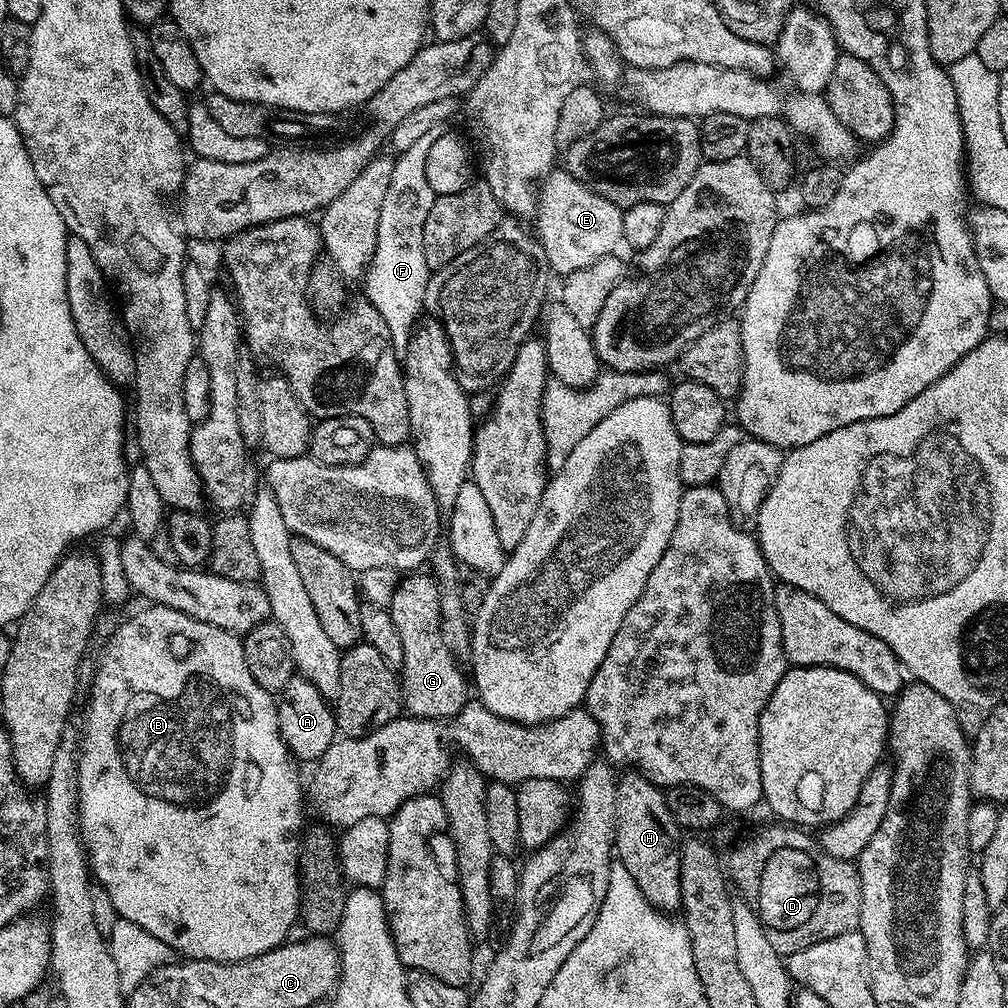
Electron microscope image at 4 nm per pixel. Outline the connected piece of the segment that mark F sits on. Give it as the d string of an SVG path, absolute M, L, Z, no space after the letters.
M436 132L425 134L414 142L414 146L410 146L410 150L395 157L394 174L390 174L390 186L386 189L382 214L378 217L376 250L362 280L363 299L372 304L378 314L382 314L382 322L386 322L386 330L390 330L392 345L400 354L407 353L412 332L422 316L420 307L424 304L424 295L430 292L430 271L423 250L423 231L426 218L438 197L426 178L426 156L436 137Z

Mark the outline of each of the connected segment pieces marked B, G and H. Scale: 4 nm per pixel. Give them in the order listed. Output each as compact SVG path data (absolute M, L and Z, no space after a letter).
M144 606L144 607L148 607L148 608L144 608L144 609L142 609L142 610L141 610L141 612L140 612L140 613L138 613L138 614L137 614L137 616L132 616L132 617L130 617L130 618L129 618L129 620L128 620L128 621L126 621L126 622L125 622L125 624L124 624L124 625L122 625L122 626L121 626L121 628L120 628L120 629L118 629L118 630L117 630L117 632L116 632L116 633L114 633L114 634L113 634L113 636L112 636L112 637L110 637L110 638L109 638L109 640L108 640L108 645L106 645L106 646L105 646L105 648L104 648L104 657L102 657L102 658L101 658L101 660L100 660L100 665L99 665L99 664L98 664L98 663L97 663L97 664L96 664L96 665L95 665L95 668L94 668L94 675L93 675L93 676L92 676L92 677L91 677L91 680L90 680L90 683L92 683L92 693L90 693L90 694L89 694L89 696L88 696L88 713L86 713L86 714L85 714L85 716L84 716L84 732L83 732L83 728L82 728L82 739L81 739L81 740L80 740L80 741L79 741L79 744L78 744L78 759L79 759L79 762L80 762L80 765L79 765L79 766L78 766L78 798L79 798L79 799L80 799L80 839L81 839L81 840L83 840L83 842L84 842L84 850L85 850L85 852L87 852L87 854L88 854L88 866L89 866L89 869L90 869L90 872L91 872L91 875L92 875L92 876L93 876L93 877L94 877L94 880L95 880L95 883L98 883L98 884L102 884L102 885L104 885L104 887L105 887L105 888L107 888L107 889L108 889L108 892L109 892L109 894L110 894L110 898L112 898L112 899L113 899L113 902L114 902L114 906L115 906L115 907L116 907L116 910L117 910L117 914L118 914L118 916L119 916L119 919L122 919L122 920L129 920L129 921L130 921L130 922L134 922L134 926L138 926L138 927L139 927L139 928L141 928L141 929L142 929L142 930L146 930L146 931L147 931L147 932L149 932L149 933L150 933L150 934L154 934L154 938L158 938L158 939L159 939L159 940L161 940L161 941L162 941L162 942L166 942L166 946L170 946L170 947L171 947L171 948L172 948L172 950L173 950L173 953L176 953L176 954L179 954L179 955L180 955L180 952L181 952L181 954L182 954L182 955L181 955L181 957L184 957L184 958L187 958L187 959L190 959L190 960L213 960L213 961L214 961L214 962L218 962L218 963L219 963L219 964L238 964L238 963L240 963L240 961L241 961L241 960L252 960L252 959L253 959L253 958L254 958L254 957L256 957L256 956L261 956L261 955L262 955L262 954L266 954L266 953L267 953L267 952L272 952L272 951L274 951L274 949L276 949L276 948L278 948L278 947L281 947L281 945L283 945L283 944L284 944L284 943L285 943L285 941L287 941L287 940L288 940L288 939L289 939L289 936L288 936L288 931L290 931L290 930L291 930L291 928L292 928L292 927L294 927L294 926L295 926L295 924L298 924L298 921L299 921L299 920L300 920L300 837L301 837L301 835L302 835L302 829L303 829L303 828L304 828L304 827L305 827L305 824L306 824L306 821L304 821L304 812L305 812L305 816L306 816L306 792L305 792L305 789L304 789L304 788L303 788L303 787L302 787L302 780L301 780L301 784L300 784L300 772L299 772L299 770L298 770L298 769L296 769L296 767L298 767L298 764L297 764L297 761L296 761L296 760L295 760L295 759L294 759L294 757L293 757L293 755L292 755L292 752L291 752L291 751L290 751L290 750L289 750L289 748L288 748L288 747L287 747L287 746L286 746L286 742L285 742L285 741L284 741L284 739L283 739L283 738L282 738L282 734L281 734L281 733L280 733L280 731L279 731L279 730L278 730L278 710L277 710L277 709L276 709L276 705L277 705L277 701L276 701L276 700L275 700L275 699L274 699L274 696L273 696L273 693L270 693L270 692L267 692L267 691L266 691L266 690L262 690L262 686L258 686L258 682L254 682L254 674L250 674L250 666L246 666L246 658L245 658L245 657L244 657L244 646L243 646L243 643L242 643L242 640L241 640L241 637L240 637L240 636L239 636L239 635L237 635L237 636L235 636L235 634L234 634L234 633L235 633L235 631L232 631L232 630L229 630L229 629L227 629L227 628L219 628L219 627L218 627L218 626L210 626L210 625L209 625L209 624L207 624L207 623L206 623L206 622L198 622L198 618L190 618L190 617L189 617L189 616L187 616L187 615L186 615L186 614L182 614L182 613L181 613L181 612L179 612L179 611L178 611L178 610L174 610L174 609L173 609L173 608L162 608L162 607L159 607L159 606Z
M408 574L396 585L396 593L390 605L394 626L402 640L402 664L398 668L402 677L402 704L411 715L421 720L434 720L444 722L444 719L454 718L458 715L470 696L470 688L466 683L466 676L460 673L457 657L442 640L442 618L440 617L440 594L441 587L435 576L425 574Z
M635 770L625 773L616 781L615 859L630 870L630 878L634 878L638 890L642 890L655 908L668 914L675 913L680 908L682 829L676 823L674 814L670 814L668 798L661 785L647 780Z

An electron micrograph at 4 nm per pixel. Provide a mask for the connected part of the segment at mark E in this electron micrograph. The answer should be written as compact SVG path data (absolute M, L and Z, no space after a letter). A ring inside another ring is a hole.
M553 170L548 173L548 177L550 182L542 182L538 188L534 223L549 269L553 273L567 274L582 270L582 266L590 266L590 262L598 262L598 258L613 255L624 239L622 209L605 196L599 196L591 188L578 182L569 172Z

